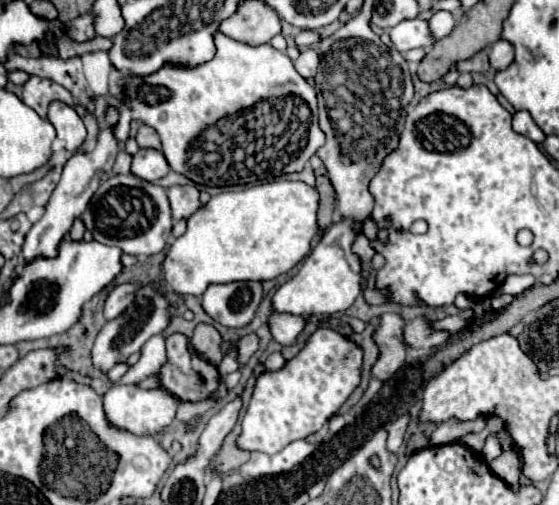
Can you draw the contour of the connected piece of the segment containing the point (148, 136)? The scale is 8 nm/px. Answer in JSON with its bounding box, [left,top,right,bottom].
[137,125,161,149]

